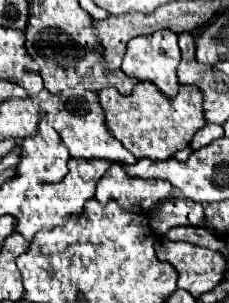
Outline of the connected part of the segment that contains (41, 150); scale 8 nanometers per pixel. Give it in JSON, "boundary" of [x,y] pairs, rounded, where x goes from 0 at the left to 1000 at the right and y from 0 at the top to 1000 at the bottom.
{"boundary":[[[197,396],[170,409],[162,442],[109,455],[92,482],[100,508],[74,574],[127,587],[127,601],[249,601],[284,581],[301,495]]]}

